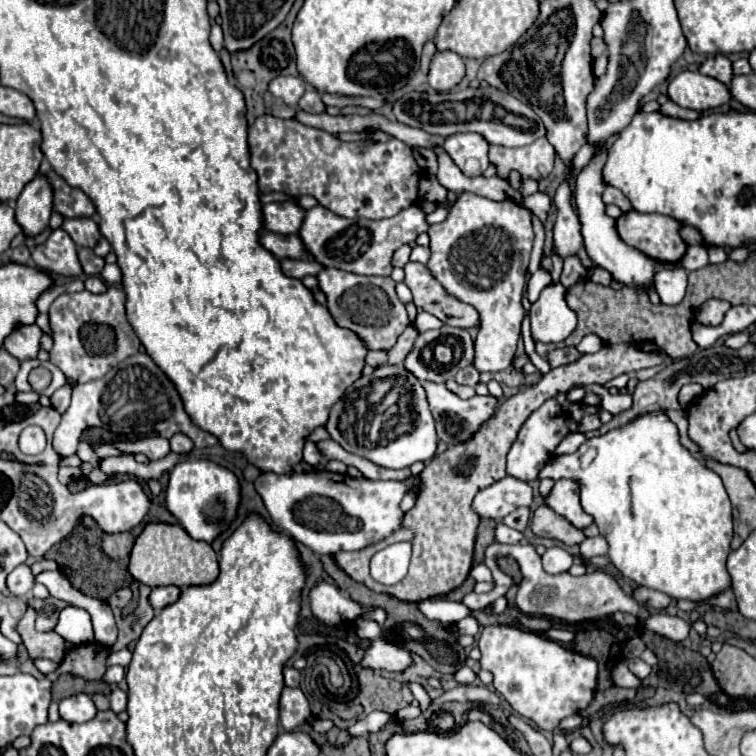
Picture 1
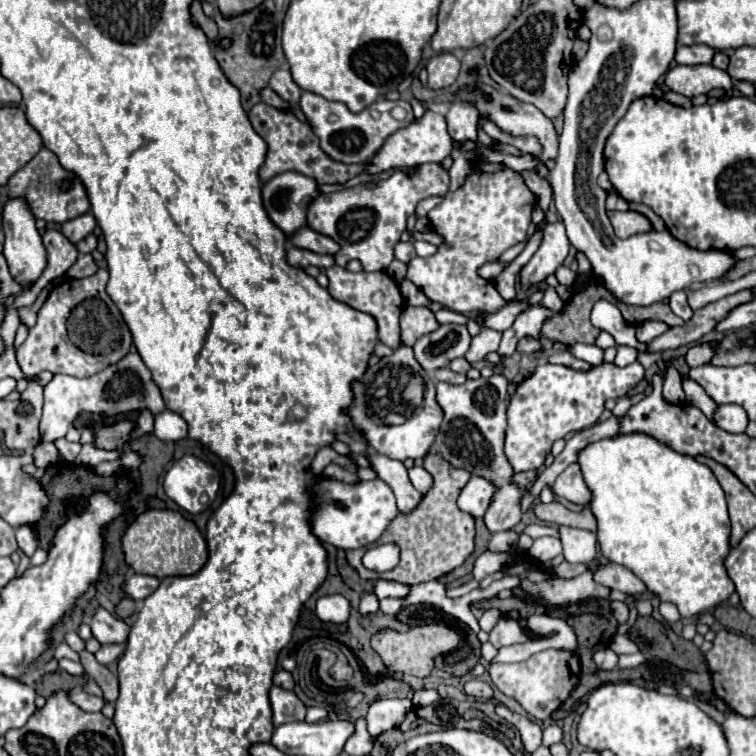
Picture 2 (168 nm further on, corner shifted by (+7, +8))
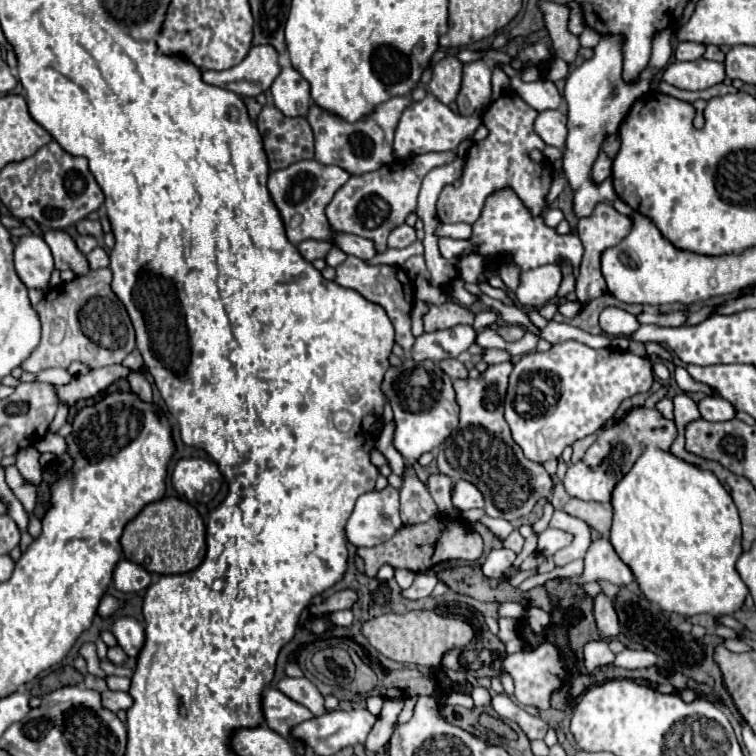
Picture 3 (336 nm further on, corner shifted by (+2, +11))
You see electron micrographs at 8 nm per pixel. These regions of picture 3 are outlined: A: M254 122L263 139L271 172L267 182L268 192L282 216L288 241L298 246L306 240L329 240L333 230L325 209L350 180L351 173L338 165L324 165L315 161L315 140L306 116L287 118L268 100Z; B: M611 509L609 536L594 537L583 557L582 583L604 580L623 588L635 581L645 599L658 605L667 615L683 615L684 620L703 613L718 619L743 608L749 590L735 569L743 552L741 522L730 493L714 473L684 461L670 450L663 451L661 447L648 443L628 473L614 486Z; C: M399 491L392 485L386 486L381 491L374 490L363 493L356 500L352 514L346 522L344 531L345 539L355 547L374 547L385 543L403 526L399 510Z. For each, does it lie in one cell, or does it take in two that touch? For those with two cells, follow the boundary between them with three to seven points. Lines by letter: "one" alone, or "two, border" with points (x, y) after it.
A: two, border (314, 159), (297, 160), (283, 168), (270, 171)
B: two, border (608, 537), (613, 550), (631, 570), (635, 580)
C: one

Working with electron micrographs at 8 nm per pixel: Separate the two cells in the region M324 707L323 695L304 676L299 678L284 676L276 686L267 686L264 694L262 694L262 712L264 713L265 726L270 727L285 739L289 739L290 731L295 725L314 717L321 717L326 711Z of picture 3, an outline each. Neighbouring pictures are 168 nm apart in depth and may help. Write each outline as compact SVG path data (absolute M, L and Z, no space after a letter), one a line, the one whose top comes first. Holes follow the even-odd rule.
M284 676L276 686L284 695L307 707L314 717L321 717L326 711L323 695L306 677Z
M274 685L267 686L262 694L262 712L265 726L285 739L289 739L292 727L314 718L307 707L290 699Z

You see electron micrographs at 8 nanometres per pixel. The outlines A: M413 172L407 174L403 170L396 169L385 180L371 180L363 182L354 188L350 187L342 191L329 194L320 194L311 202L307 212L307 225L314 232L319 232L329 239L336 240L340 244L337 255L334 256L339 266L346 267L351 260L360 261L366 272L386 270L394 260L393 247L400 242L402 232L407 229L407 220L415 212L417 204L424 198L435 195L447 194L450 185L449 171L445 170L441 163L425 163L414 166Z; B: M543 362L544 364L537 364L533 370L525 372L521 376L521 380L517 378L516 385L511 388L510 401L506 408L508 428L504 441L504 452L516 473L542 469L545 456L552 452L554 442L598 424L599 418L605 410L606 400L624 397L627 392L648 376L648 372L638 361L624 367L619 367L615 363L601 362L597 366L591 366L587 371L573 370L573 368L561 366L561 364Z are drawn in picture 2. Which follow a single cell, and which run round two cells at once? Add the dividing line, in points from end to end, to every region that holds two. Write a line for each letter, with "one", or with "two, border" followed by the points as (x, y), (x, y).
A: one
B: one

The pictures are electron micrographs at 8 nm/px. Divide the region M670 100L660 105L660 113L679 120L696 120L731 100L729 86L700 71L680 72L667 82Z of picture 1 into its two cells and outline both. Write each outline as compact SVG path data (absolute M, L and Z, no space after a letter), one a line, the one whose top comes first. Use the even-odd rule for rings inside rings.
M700 71L680 72L667 83L667 95L672 102L701 114L713 112L731 100L729 86Z
M668 100L667 102L664 102L664 104L660 105L659 111L664 116L686 121L692 119L696 120L702 115L701 112L681 108L681 106L678 106L678 104L672 102L672 100Z

